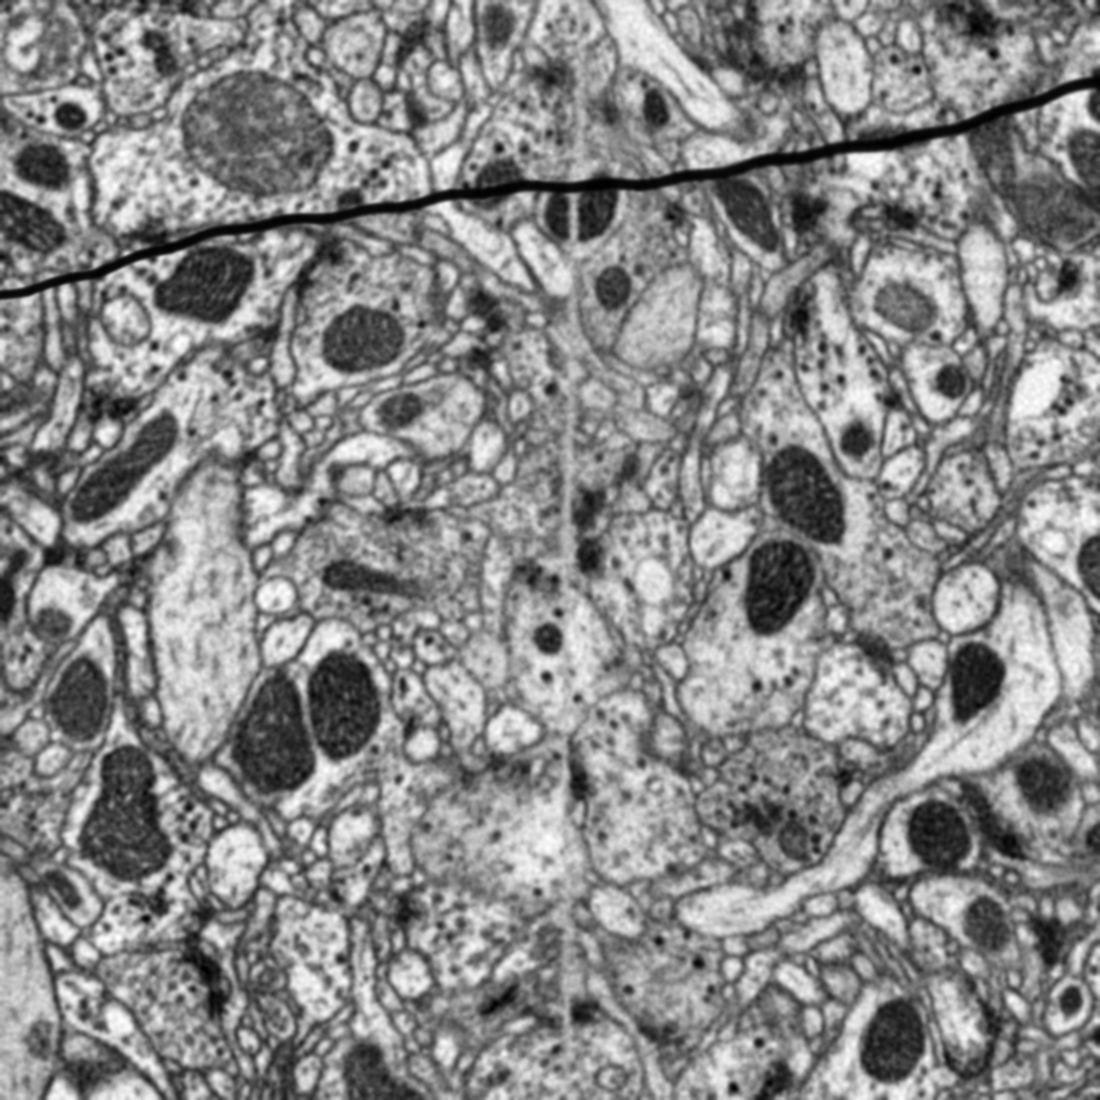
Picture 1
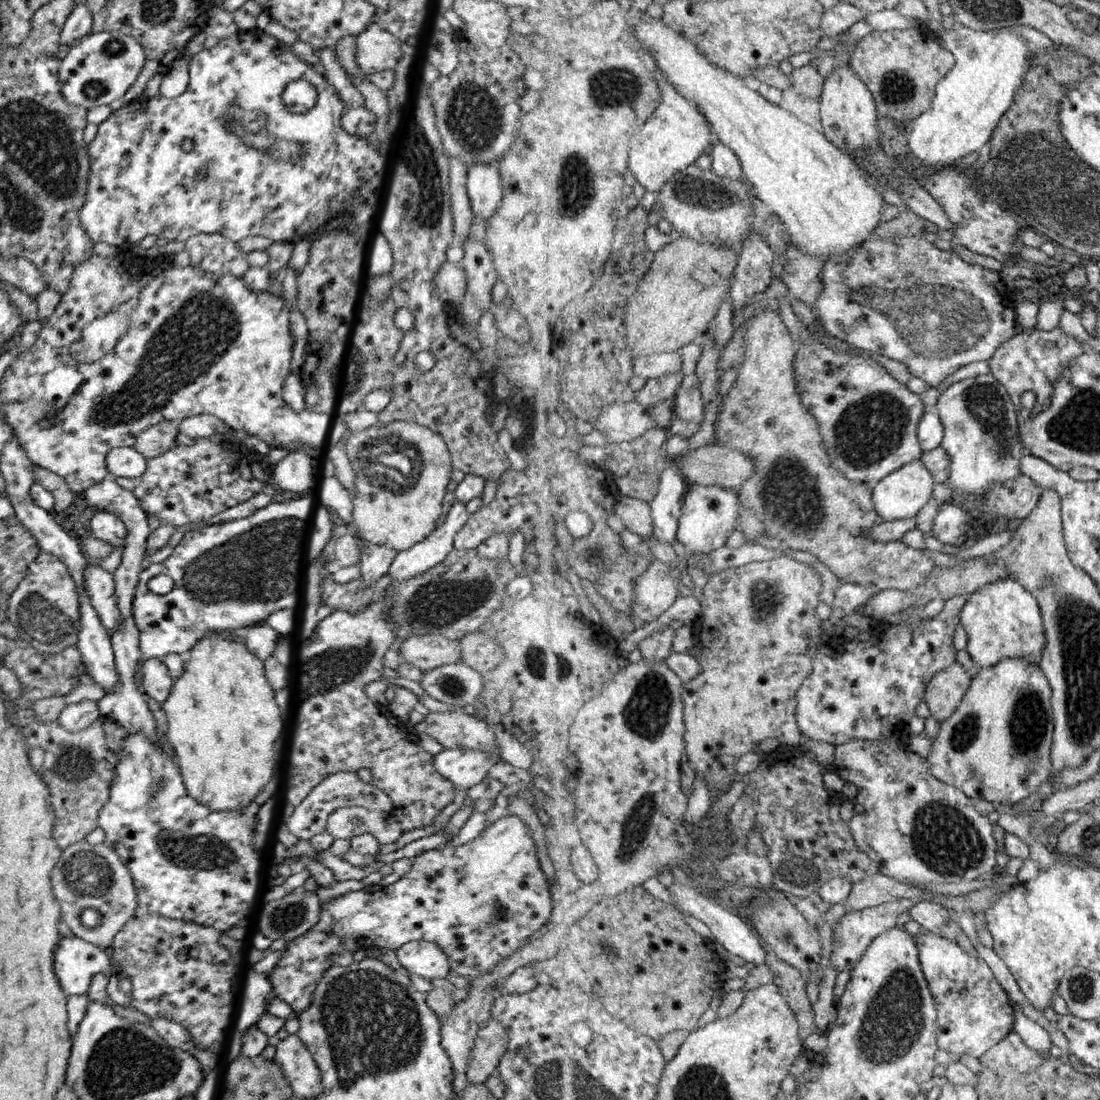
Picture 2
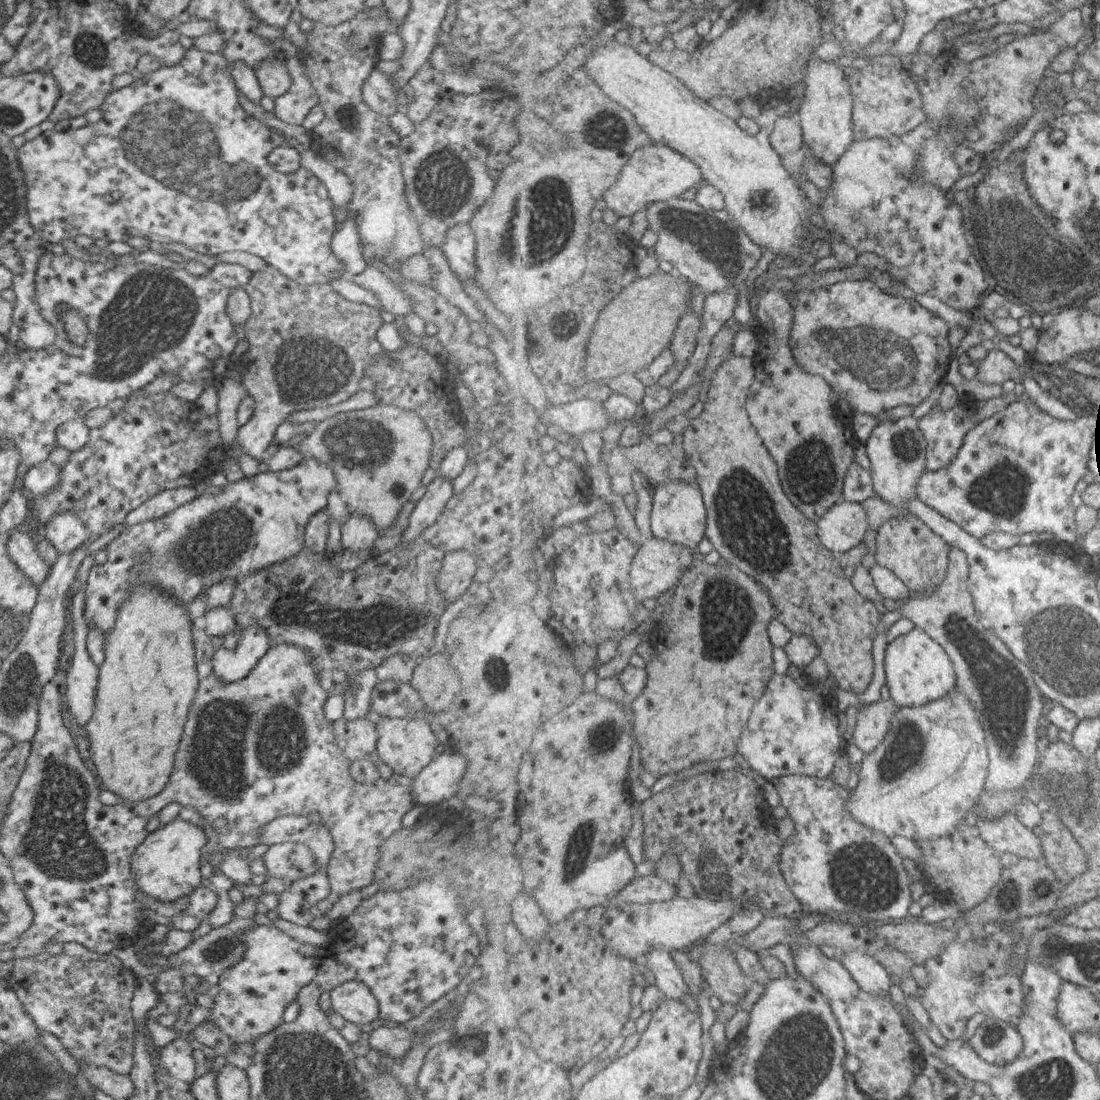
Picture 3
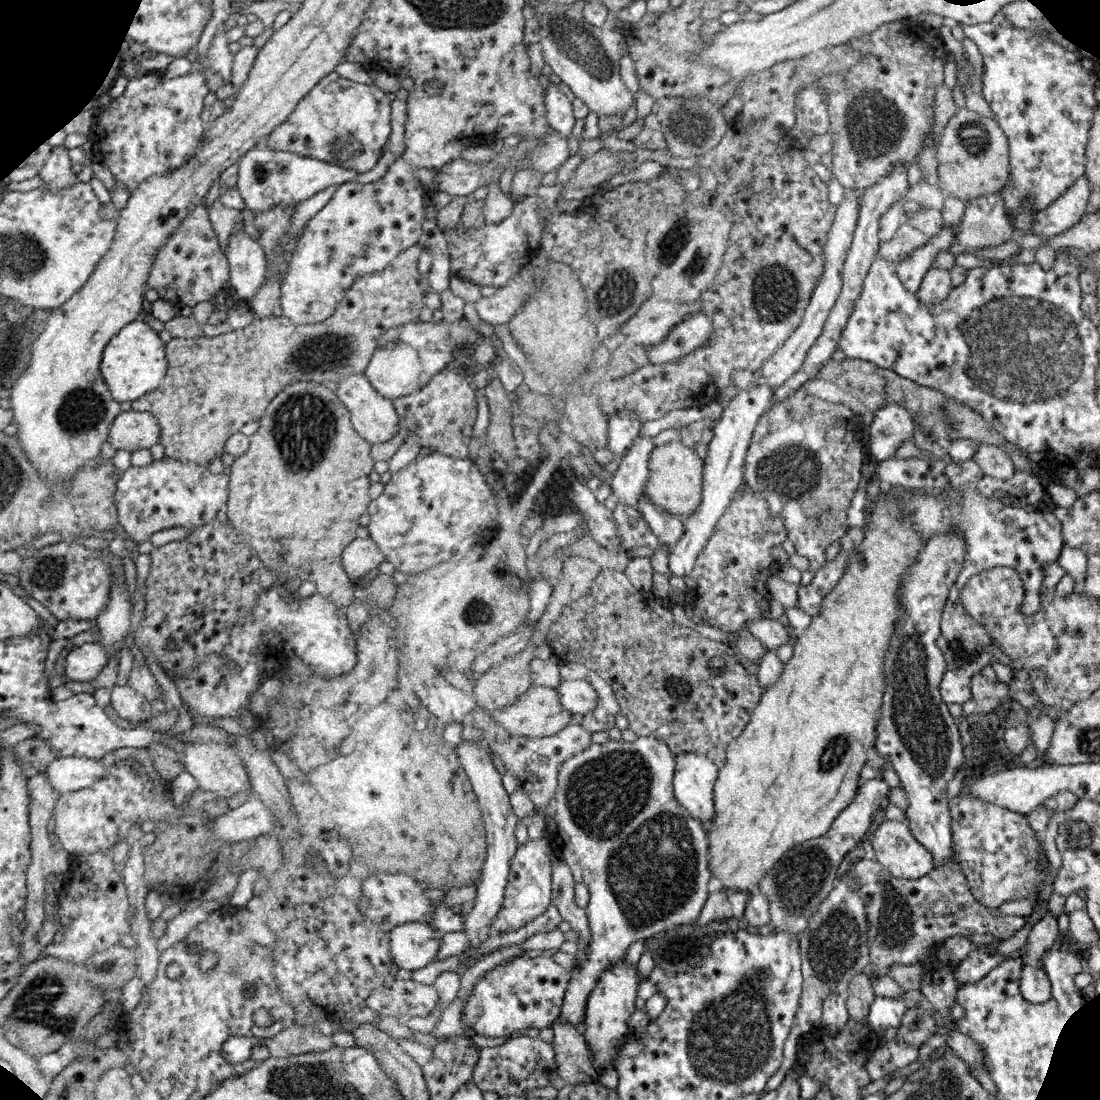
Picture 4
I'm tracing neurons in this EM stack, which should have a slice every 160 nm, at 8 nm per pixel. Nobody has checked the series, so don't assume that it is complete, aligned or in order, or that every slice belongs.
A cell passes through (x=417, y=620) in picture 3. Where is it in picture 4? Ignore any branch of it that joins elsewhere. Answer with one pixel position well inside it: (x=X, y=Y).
(x=657, y=668)

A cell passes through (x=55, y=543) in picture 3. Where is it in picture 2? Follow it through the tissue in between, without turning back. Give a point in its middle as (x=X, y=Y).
(x=104, y=526)

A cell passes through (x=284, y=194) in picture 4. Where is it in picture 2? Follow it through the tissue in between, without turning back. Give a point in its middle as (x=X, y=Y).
(x=984, y=435)

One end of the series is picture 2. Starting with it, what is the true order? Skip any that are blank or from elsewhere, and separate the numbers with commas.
2, 3, 1, 4

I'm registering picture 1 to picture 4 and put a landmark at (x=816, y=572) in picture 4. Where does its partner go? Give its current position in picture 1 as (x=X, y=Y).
(x=287, y=402)

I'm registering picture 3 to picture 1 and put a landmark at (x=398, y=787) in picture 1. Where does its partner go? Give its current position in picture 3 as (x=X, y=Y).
(x=342, y=822)

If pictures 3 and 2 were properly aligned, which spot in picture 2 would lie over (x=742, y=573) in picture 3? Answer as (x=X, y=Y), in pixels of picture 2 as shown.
(x=785, y=551)

